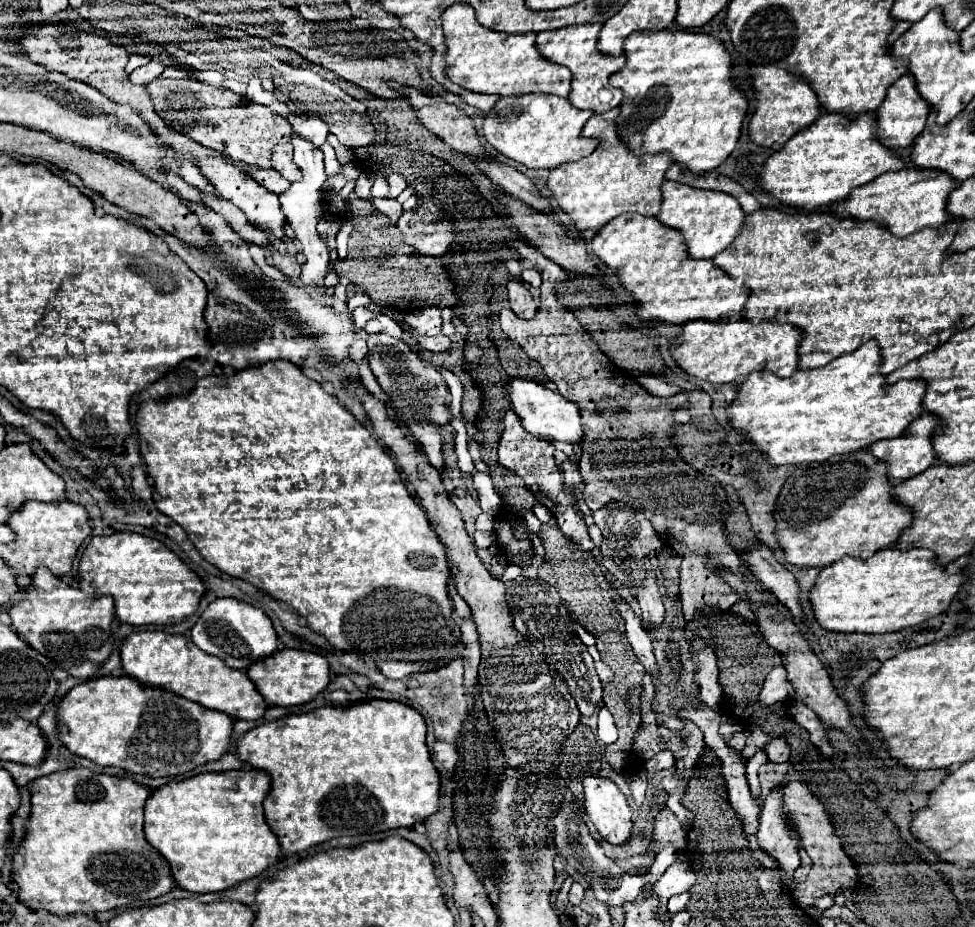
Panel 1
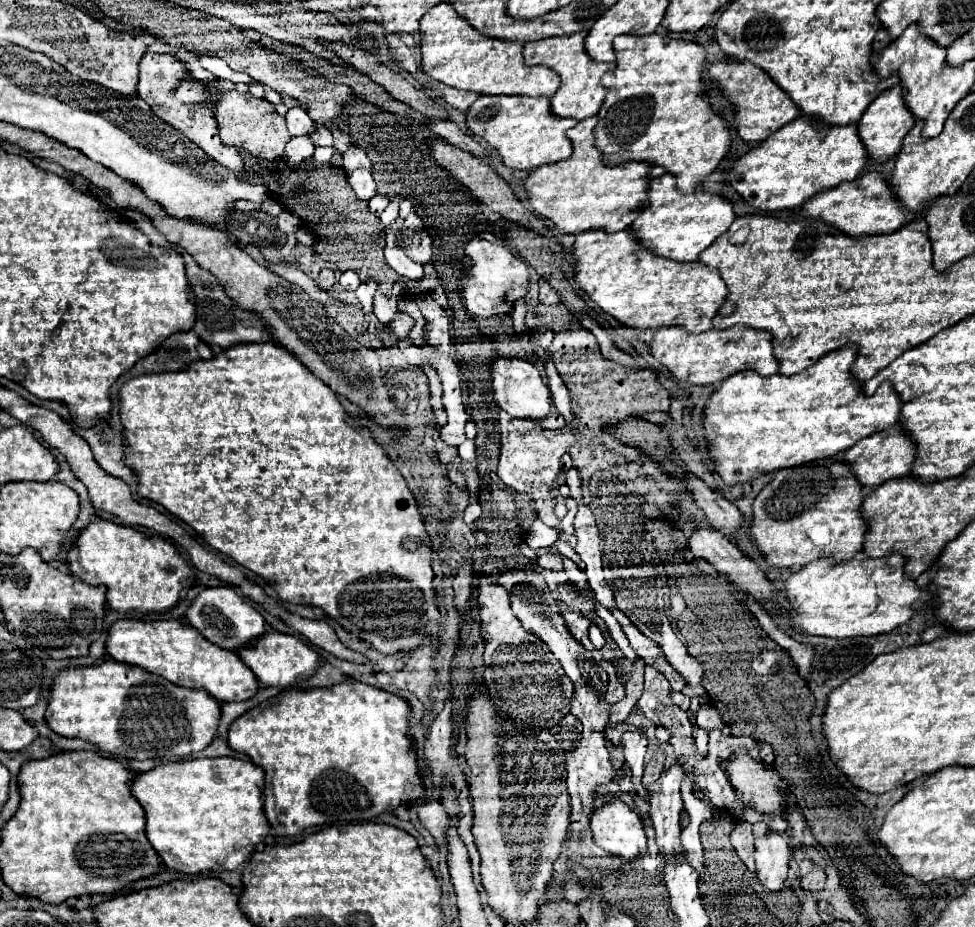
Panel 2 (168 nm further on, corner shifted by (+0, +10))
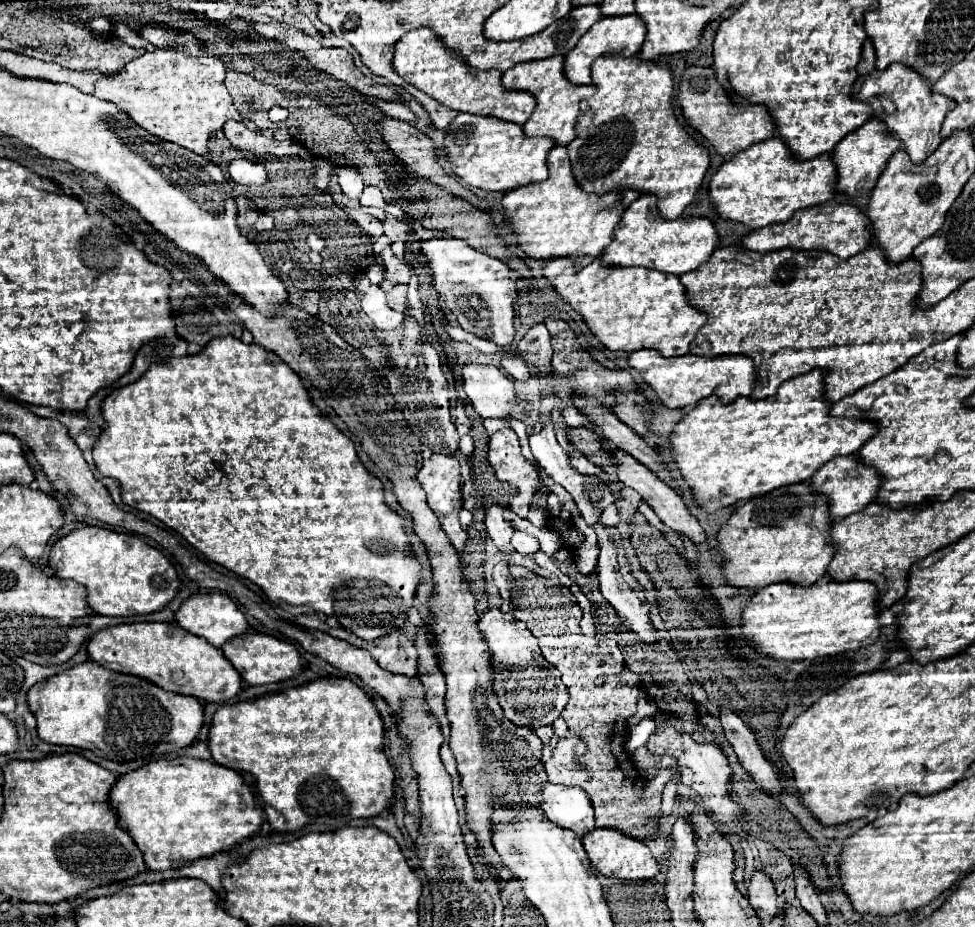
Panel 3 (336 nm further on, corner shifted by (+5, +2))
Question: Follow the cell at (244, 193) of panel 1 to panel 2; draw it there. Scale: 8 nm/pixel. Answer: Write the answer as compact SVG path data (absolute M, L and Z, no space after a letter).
M145 53L139 61L139 83L137 83L137 97L147 101L147 105L171 127L179 129L183 135L187 135L193 143L197 143L211 159L215 159L217 163L221 163L223 167L229 167L231 171L237 173L237 177L241 181L247 183L255 183L255 185L263 185L263 177L257 173L247 173L243 167L243 159L239 155L237 149L233 147L225 147L219 139L219 131L217 131L217 121L215 121L215 103L219 99L219 95L233 91L235 83L231 81L207 81L207 101L199 103L199 105L185 105L179 99L175 99L175 89L181 81L191 79L191 73L187 69L187 65L175 57L175 55L159 55L159 53Z

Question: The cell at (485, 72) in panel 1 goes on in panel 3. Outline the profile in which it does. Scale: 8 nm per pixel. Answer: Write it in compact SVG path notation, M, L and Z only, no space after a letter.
M418 27L414 31L408 31L402 39L398 39L394 51L394 69L410 85L418 87L426 95L434 97L436 101L460 113L492 115L504 121L514 121L518 125L524 125L536 107L536 99L532 93L506 89L502 85L502 71L498 69L480 71L468 65L460 53L448 49L444 41L428 27Z

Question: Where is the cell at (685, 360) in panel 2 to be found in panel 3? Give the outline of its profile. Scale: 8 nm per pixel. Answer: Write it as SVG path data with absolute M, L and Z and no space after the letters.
M640 349L628 357L628 365L636 367L642 373L644 383L648 383L658 399L670 409L684 409L686 405L694 405L708 395L718 395L722 401L734 401L740 395L750 395L756 385L756 367L754 359L742 353L738 355L718 355L718 357L698 357L698 355L682 355L682 357L664 357L656 349Z

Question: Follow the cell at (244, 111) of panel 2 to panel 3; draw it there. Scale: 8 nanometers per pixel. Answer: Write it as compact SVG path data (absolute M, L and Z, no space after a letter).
M232 119L224 123L224 135L236 149L242 149L242 151L254 155L256 159L262 159L264 155L282 157L282 155L298 153L298 143L294 139L276 141L274 137L264 137L258 131L250 131L240 121L232 121Z

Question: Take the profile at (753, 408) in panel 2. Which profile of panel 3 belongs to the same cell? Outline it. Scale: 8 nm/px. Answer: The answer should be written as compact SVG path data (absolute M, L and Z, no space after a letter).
M812 369L810 373L798 375L780 385L778 393L768 399L738 397L730 405L724 405L718 397L706 397L694 409L690 409L670 435L670 447L674 461L678 463L682 477L694 491L696 503L706 511L714 513L722 507L734 505L736 501L770 493L772 489L792 485L810 479L830 457L852 455L870 437L878 433L878 423L868 419L846 419L830 415L832 403L824 395L824 369Z

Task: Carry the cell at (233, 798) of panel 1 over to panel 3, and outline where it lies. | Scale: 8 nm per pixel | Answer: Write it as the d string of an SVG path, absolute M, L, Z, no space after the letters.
M162 759L148 763L136 771L122 775L110 791L112 807L118 813L120 825L128 829L134 843L140 845L144 863L152 871L170 871L190 865L200 859L214 857L222 851L230 851L246 837L252 837L264 823L264 811L256 801L250 785L244 783L242 775L230 767L222 767L202 759Z

